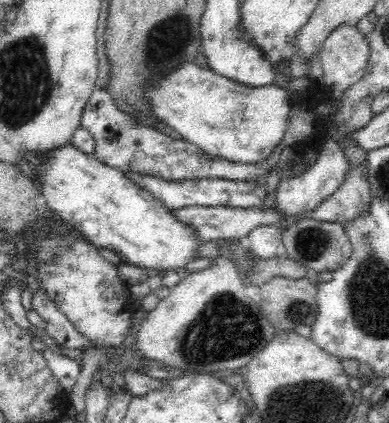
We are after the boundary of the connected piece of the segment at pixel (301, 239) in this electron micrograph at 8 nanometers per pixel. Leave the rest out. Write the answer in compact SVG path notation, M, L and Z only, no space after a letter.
M300 219L283 230L282 252L288 258L303 264L311 273L338 270L351 256L352 243L339 223L322 222L314 219Z

